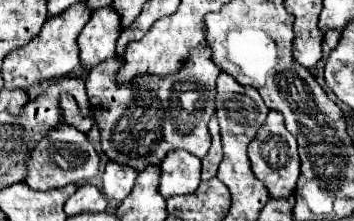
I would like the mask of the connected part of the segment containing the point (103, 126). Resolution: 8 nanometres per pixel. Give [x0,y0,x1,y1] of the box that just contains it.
[85,45,221,173]

